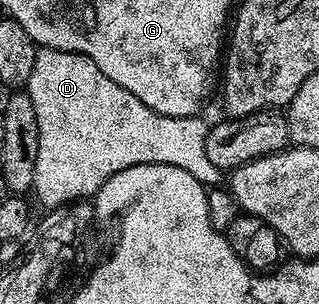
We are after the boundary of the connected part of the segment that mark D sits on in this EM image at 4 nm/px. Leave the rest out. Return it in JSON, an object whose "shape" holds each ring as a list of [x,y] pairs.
{"shape":[[[39,48],[36,54],[36,63],[32,65],[32,78],[28,78],[25,91],[29,92],[32,98],[32,106],[36,106],[36,126],[40,126],[40,150],[36,154],[36,178],[33,191],[38,192],[39,198],[47,204],[45,206],[47,209],[53,210],[75,202],[85,201],[87,198],[97,197],[100,186],[104,186],[104,182],[108,182],[108,178],[112,178],[112,174],[120,174],[120,170],[128,170],[128,166],[140,166],[141,164],[180,166],[184,170],[188,170],[192,174],[192,178],[196,178],[201,184],[214,186],[219,183],[220,170],[208,162],[208,150],[206,149],[206,139],[210,133],[211,125],[205,124],[201,115],[165,116],[144,106],[144,102],[140,102],[140,98],[136,98],[136,94],[128,94],[128,90],[116,86],[116,82],[112,82],[112,78],[105,76],[96,66],[96,62],[92,62],[87,56],[55,48]]]}

